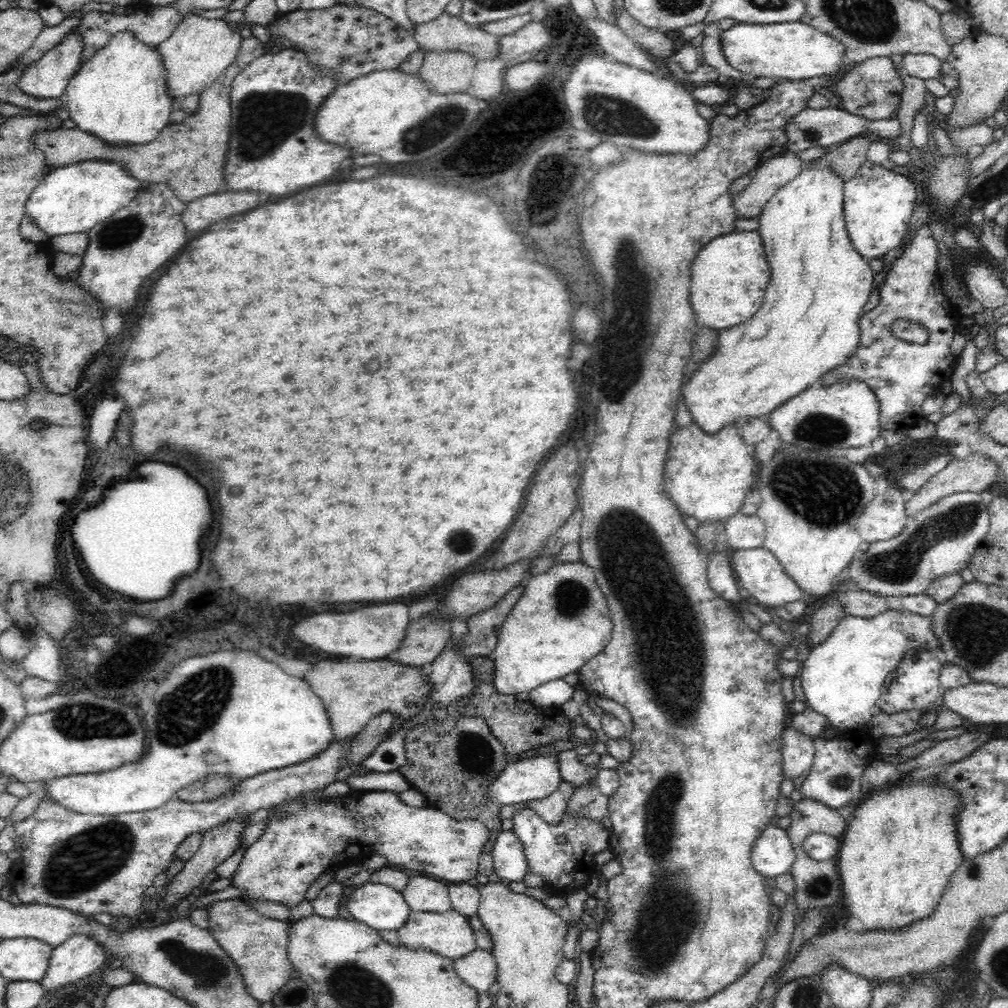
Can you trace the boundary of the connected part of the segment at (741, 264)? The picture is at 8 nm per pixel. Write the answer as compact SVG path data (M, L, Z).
M736 230L710 240L691 266L690 303L698 325L721 331L746 322L762 306L770 277L770 265L758 230Z

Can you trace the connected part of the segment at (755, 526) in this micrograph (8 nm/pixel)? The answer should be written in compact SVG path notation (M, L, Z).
M742 512L730 516L724 523L729 538L728 545L736 550L761 548L766 534L766 525L757 515L745 515Z

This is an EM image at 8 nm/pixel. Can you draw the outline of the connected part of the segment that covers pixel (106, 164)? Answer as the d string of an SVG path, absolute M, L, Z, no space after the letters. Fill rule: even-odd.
M102 160L82 161L49 172L26 200L25 215L29 216L36 228L42 230L50 239L66 234L87 233L96 224L112 216L119 208L126 206L143 187L143 182L132 178L121 164Z

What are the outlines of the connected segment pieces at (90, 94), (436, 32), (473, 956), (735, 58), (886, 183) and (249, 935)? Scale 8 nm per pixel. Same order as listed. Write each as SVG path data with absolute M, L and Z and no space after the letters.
M118 32L110 44L106 44L106 48L98 50L88 65L69 80L62 98L76 127L100 139L106 146L142 146L156 140L169 124L173 109L171 98L166 94L164 69L158 53L154 48L146 48L134 37L129 32Z
M442 14L440 18L428 24L417 25L413 30L413 39L422 52L465 52L476 60L492 61L497 55L498 35L493 35L475 25L469 25L460 17Z
M476 947L470 954L453 960L456 976L479 994L487 992L496 978L496 963L489 951Z
M798 21L783 23L735 23L721 31L720 44L726 62L742 76L752 74L755 78L774 78L803 81L804 79L837 76L840 72L843 48L840 42L818 29Z
M866 161L860 167L858 174L843 184L843 214L845 229L851 245L868 261L884 257L892 248L903 244L907 236L908 224L914 212L919 197L913 184L891 169L885 169L878 164Z
M241 898L208 905L208 929L238 969L246 992L260 1003L271 1001L295 971L287 955L289 923L266 917Z

